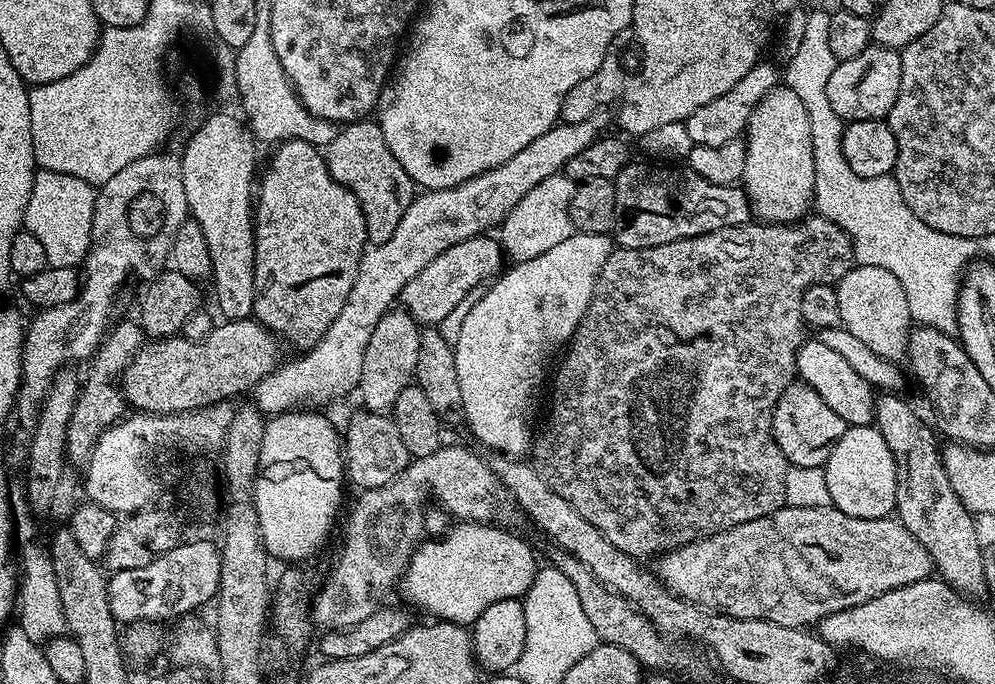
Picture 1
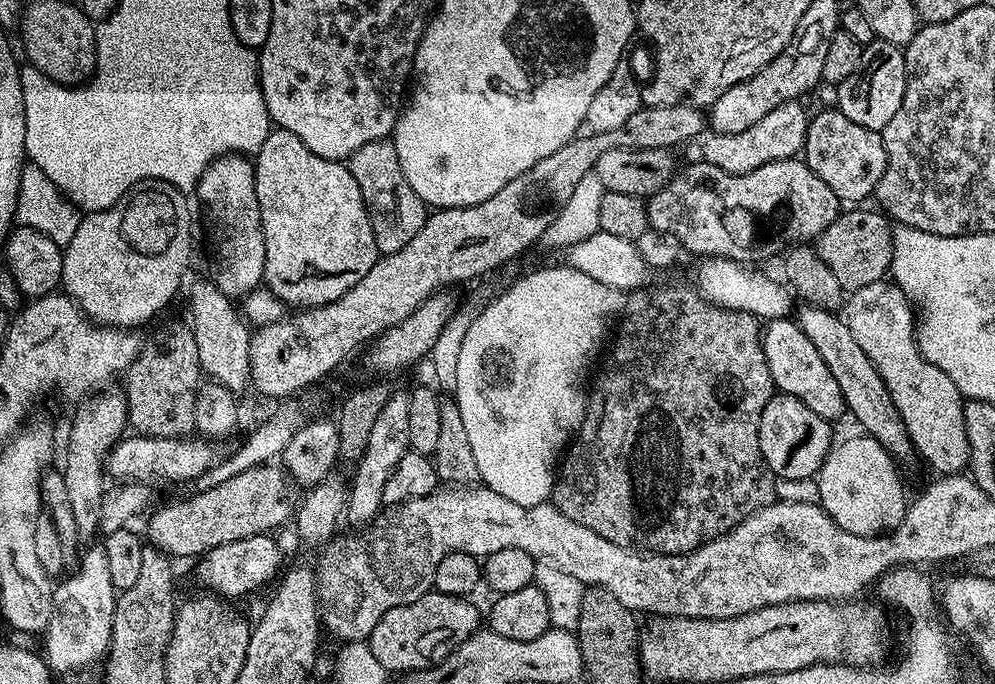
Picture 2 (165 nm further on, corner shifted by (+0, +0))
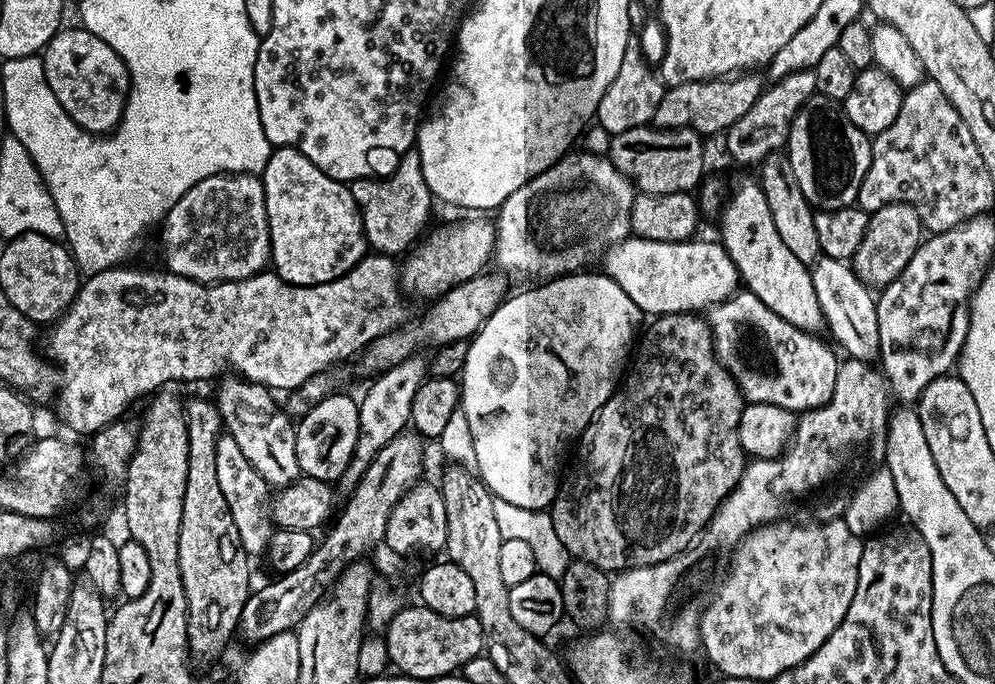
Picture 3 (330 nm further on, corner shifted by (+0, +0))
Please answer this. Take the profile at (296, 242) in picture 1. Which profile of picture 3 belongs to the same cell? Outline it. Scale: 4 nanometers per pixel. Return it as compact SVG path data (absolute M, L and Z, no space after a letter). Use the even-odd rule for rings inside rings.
M276 148L262 173L266 194L266 218L270 226L272 247L271 267L277 276L294 286L318 286L342 278L364 256L369 255L368 239L364 236L364 223L360 208L354 202L351 187L343 180L322 174L306 154L293 148Z

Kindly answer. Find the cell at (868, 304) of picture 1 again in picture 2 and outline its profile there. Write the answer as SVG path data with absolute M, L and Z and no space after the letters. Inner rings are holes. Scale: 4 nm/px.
M891 279L870 282L870 286L862 286L862 290L847 297L846 319L850 334L854 334L866 358L874 362L874 370L878 370L882 382L886 382L886 390L894 398L894 406L910 434L915 453L936 474L963 473L970 464L964 421L966 400L947 374L920 355L914 305L908 295Z

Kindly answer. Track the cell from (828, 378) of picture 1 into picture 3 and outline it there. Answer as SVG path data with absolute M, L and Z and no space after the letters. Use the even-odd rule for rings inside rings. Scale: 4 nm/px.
M747 290L737 291L727 300L709 307L706 319L712 328L716 356L735 378L745 401L782 406L797 414L830 402L838 359L827 339L819 340L819 335L803 332L786 318L780 318Z

